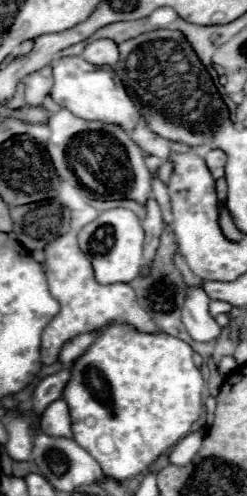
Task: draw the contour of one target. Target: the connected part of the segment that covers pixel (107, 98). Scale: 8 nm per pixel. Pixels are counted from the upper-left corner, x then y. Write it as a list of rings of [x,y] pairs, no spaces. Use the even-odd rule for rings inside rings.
[[[63,56],[55,62],[53,76],[55,76],[55,84],[51,90],[51,98],[59,106],[71,110],[73,114],[85,120],[113,122],[125,130],[133,128],[133,116],[137,114],[137,108],[127,96],[123,82],[117,78],[111,66],[91,66],[81,56]]]

